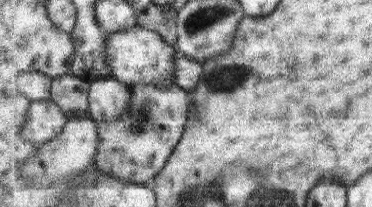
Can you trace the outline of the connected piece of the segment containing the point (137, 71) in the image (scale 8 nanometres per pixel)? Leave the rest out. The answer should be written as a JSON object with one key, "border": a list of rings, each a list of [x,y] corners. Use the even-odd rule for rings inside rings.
{"border":[[[141,25],[111,33],[109,38],[109,63],[114,69],[113,76],[129,85],[142,82],[168,86],[176,83],[179,77],[179,51],[162,33]]]}

